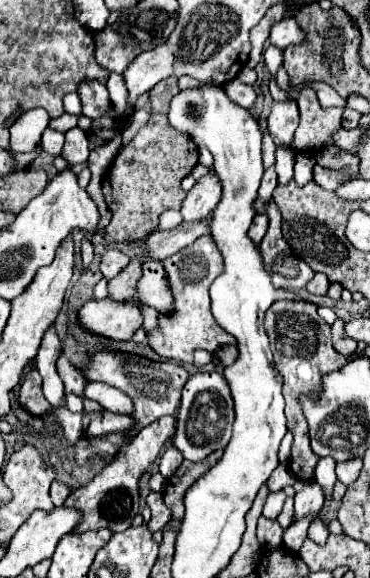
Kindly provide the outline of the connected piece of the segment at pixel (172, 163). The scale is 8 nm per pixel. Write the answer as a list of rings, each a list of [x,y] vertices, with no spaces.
[[[177,78],[161,80],[149,94],[153,102],[153,114],[147,126],[143,126],[129,146],[115,156],[113,166],[107,176],[103,176],[103,196],[113,214],[111,224],[107,226],[107,242],[133,242],[145,240],[151,232],[157,230],[157,218],[167,208],[181,208],[185,192],[179,188],[181,180],[191,174],[197,164],[199,152],[195,142],[177,132],[167,122],[169,100],[179,92]]]

